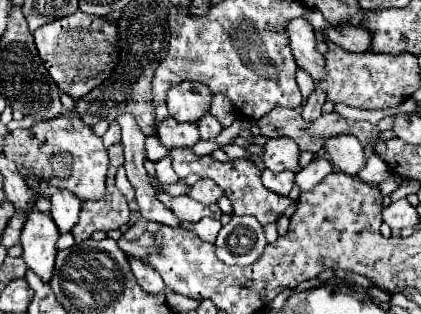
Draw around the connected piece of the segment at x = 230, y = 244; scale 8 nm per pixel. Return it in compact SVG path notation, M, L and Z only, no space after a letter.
M234 215L216 239L216 255L228 265L250 265L262 257L266 247L264 227L254 215Z

